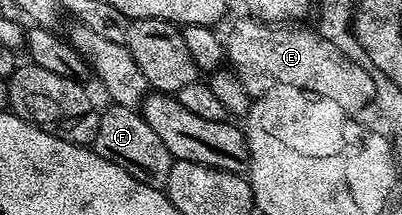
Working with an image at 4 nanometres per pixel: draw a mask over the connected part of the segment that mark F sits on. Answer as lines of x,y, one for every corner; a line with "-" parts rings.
113,104
107,105
107,110
101,111
96,128
96,136
92,143
92,148
104,160
112,164
120,164
128,176
136,176
140,184
148,184
159,188
165,187
168,180
168,172
172,164
176,161
164,148
164,143
160,141
160,136
148,128
148,124
142,119
141,113
137,109
129,110
123,106

